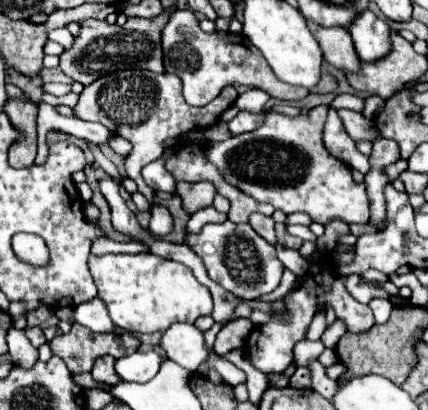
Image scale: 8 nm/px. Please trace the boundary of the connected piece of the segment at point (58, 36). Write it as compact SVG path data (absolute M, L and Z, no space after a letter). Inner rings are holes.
M59 28L59 30L51 30L49 32L49 40L53 40L53 42L59 42L65 50L69 48L69 46L73 46L73 36L71 36L71 32L67 32L67 28Z

